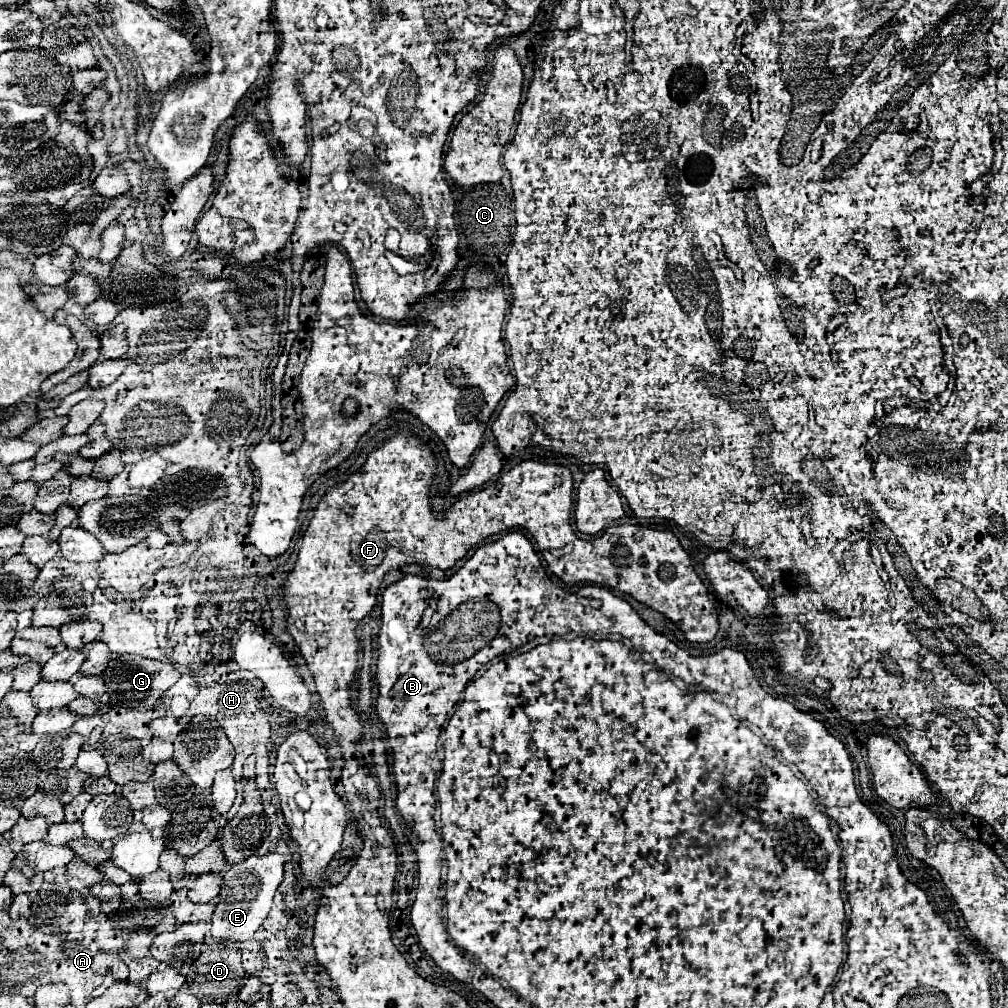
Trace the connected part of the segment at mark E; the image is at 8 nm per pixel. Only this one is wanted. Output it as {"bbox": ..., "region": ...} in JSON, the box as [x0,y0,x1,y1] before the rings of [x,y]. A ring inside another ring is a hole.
{"bbox":[212,853,286,941],"region":[[[266,853],[266,855],[252,855],[242,863],[230,865],[224,877],[224,885],[220,891],[220,903],[216,905],[212,917],[212,939],[214,941],[246,941],[250,939],[262,921],[266,919],[276,889],[284,879],[284,863],[286,857],[280,853]],[[258,887],[258,889],[252,889]],[[264,887],[264,889],[260,889]]]}

